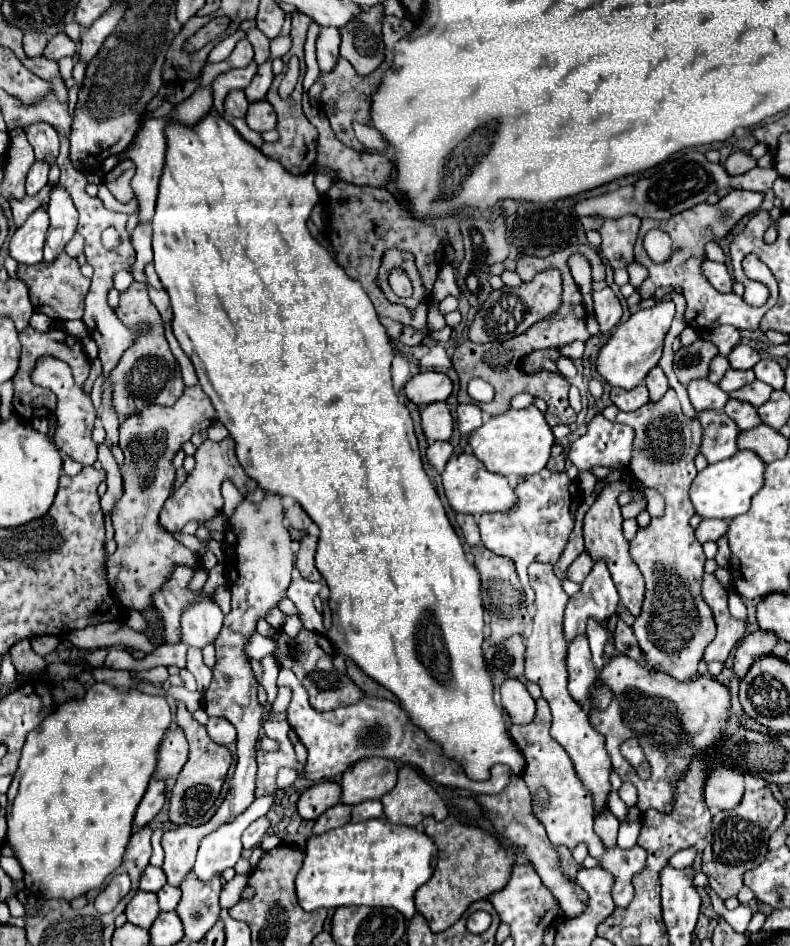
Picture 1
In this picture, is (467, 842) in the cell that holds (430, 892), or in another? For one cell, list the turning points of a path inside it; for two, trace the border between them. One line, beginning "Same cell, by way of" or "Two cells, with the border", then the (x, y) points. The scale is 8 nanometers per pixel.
Same cell, by way of (445, 883), (450, 869)

